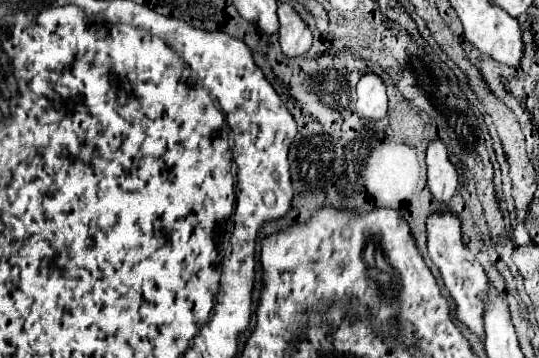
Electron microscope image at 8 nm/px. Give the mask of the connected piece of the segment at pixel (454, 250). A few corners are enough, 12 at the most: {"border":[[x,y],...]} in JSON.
{"border":[[449,210],[427,220],[429,258],[457,320],[483,342],[487,276]]}

